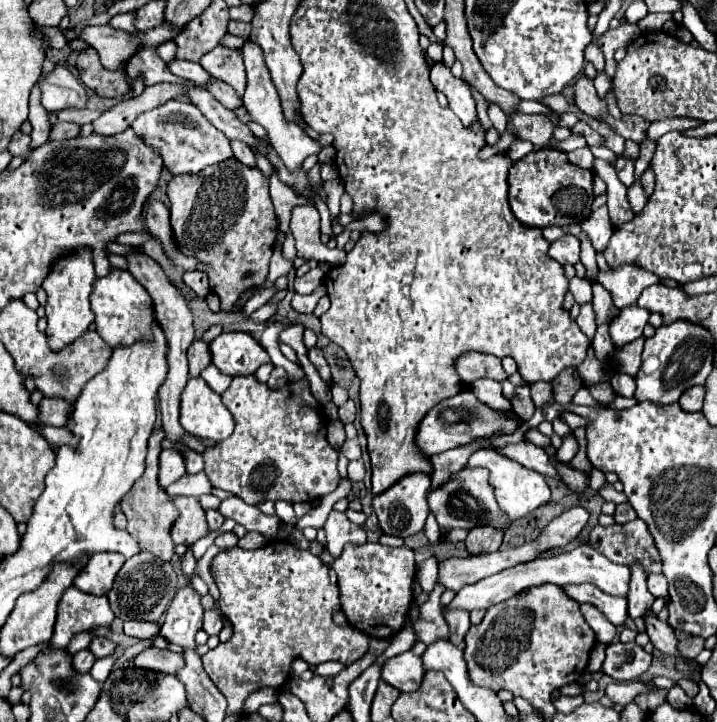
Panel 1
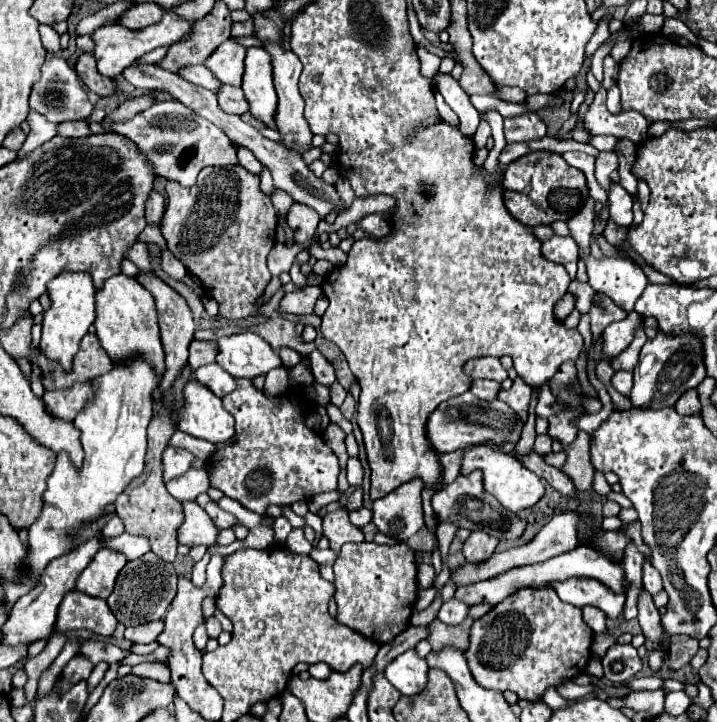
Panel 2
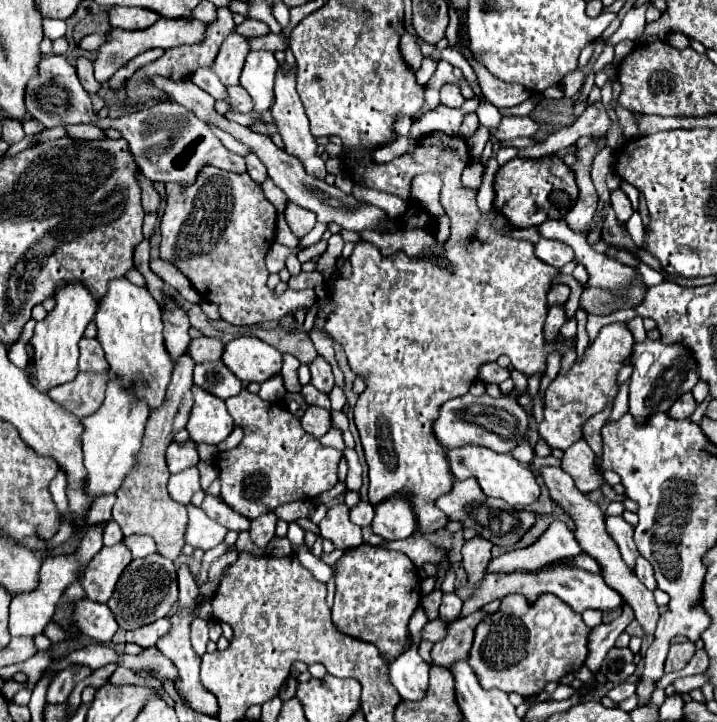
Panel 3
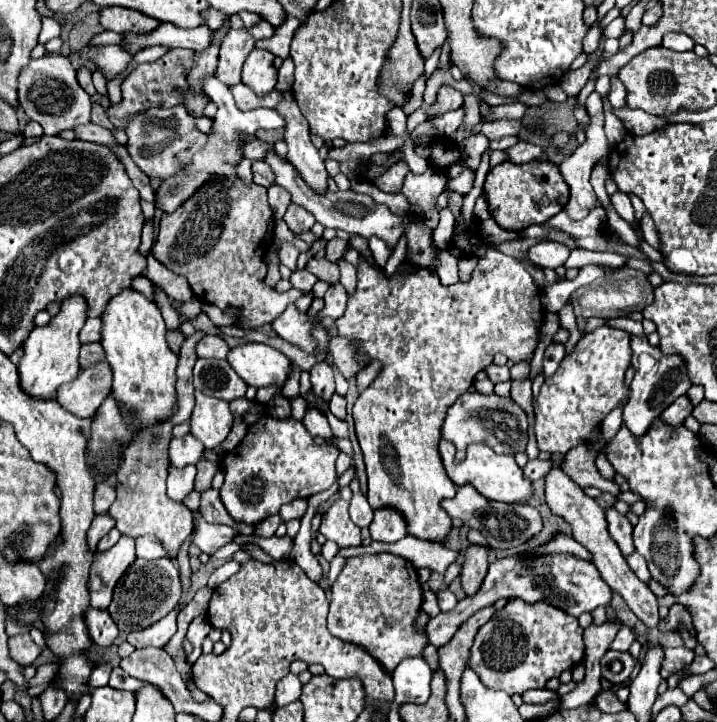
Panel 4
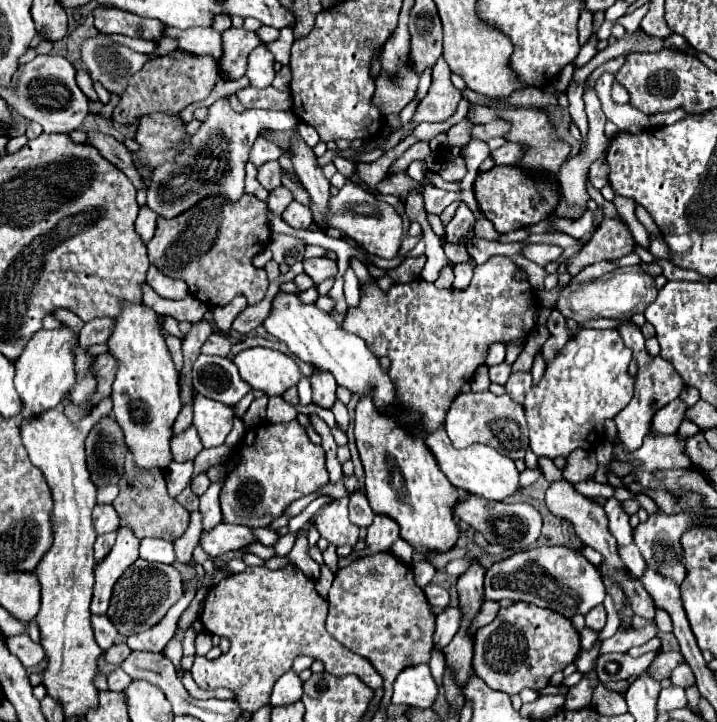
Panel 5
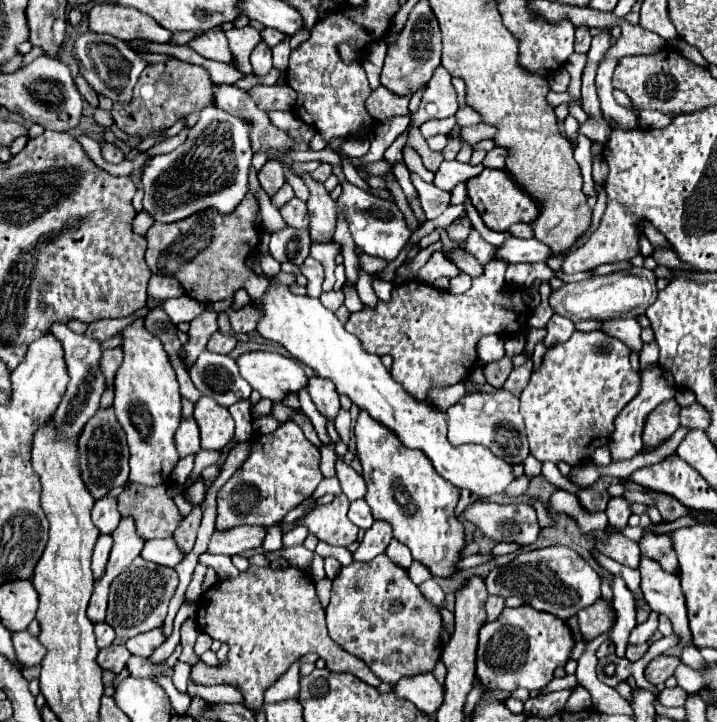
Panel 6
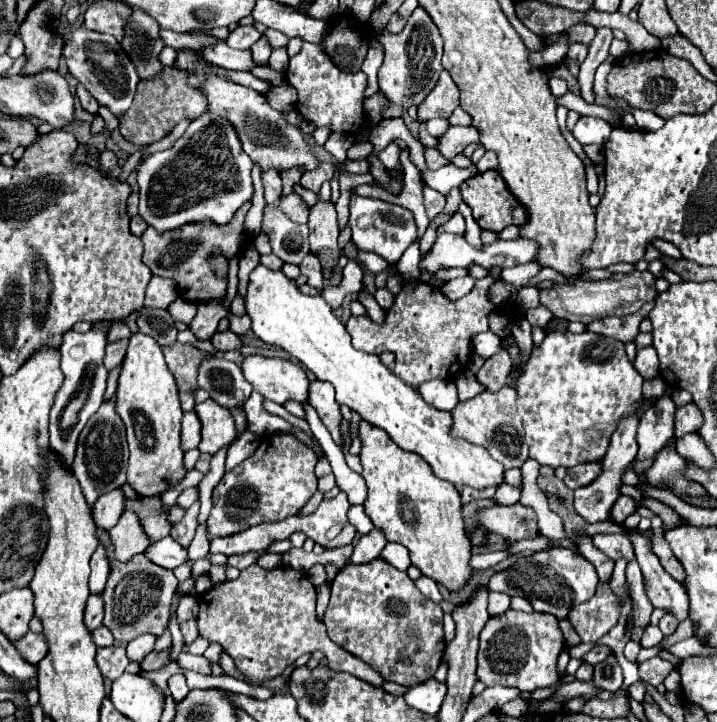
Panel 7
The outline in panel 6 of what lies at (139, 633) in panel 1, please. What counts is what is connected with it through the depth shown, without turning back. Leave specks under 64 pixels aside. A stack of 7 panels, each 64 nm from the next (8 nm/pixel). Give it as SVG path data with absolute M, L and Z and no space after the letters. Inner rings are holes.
M198 564L198 566L194 568L194 574L192 574L192 580L190 580L190 586L188 586L188 590L186 590L186 602L190 602L190 600L198 600L198 598L202 596L200 586L202 586L204 574L206 574L206 566L204 566L204 564ZM162 628L152 630L152 632L144 632L140 636L134 636L126 642L126 648L130 650L132 656L150 656L160 644L164 642L162 636Z

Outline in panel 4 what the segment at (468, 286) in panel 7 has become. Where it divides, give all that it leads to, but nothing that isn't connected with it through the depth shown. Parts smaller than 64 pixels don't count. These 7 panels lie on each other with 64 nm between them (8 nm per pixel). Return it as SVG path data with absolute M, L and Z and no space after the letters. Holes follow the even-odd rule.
M462 256L458 260L458 276L460 276L460 282L468 282L470 280L470 274L472 274L474 266L476 266L476 258L472 258L472 256Z

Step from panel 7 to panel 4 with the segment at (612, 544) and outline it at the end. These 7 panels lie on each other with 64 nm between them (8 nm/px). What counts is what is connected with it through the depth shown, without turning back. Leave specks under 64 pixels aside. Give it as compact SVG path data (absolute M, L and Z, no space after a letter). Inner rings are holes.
M632 552L630 556L626 556L626 562L628 566L632 568L632 572L642 580L642 582L648 582L652 576L648 572L648 566L646 566L646 560L638 554L638 552Z

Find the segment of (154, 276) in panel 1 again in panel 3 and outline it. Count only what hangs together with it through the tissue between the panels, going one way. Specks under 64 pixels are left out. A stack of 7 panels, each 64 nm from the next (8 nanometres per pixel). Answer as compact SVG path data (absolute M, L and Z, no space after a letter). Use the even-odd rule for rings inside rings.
M166 298L166 310L162 314L162 320L164 320L166 348L168 348L170 358L176 362L188 350L190 322L188 322L186 312L178 304L174 304L170 298Z

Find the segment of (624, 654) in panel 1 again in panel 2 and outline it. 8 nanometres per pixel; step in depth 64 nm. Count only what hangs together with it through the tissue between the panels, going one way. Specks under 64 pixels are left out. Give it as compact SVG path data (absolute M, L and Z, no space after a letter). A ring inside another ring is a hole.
M614 644L602 658L602 666L604 678L608 678L612 684L626 684L636 672L640 672L642 660L632 644Z

